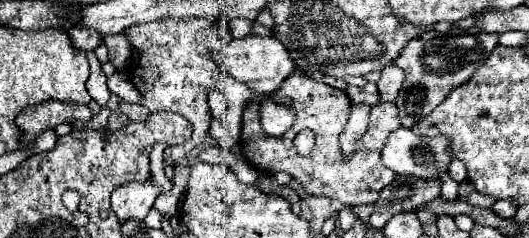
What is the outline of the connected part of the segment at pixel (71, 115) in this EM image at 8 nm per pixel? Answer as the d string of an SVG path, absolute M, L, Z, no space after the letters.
M52 100L24 110L16 122L24 132L22 134L24 148L30 148L40 132L56 128L62 122L76 122L76 120L92 120L92 110L88 106Z

